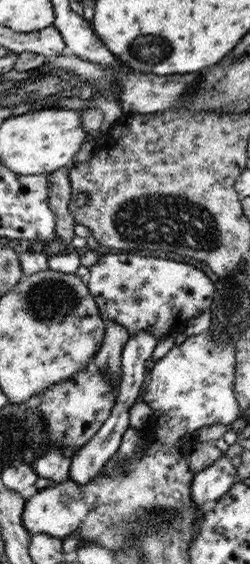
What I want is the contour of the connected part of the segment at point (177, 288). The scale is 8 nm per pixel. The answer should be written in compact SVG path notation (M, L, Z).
M108 253L88 269L90 278L85 282L100 309L100 316L122 324L130 337L138 331L150 331L156 340L170 333L182 333L191 318L212 304L211 296L216 292L214 282L200 268L162 257Z

